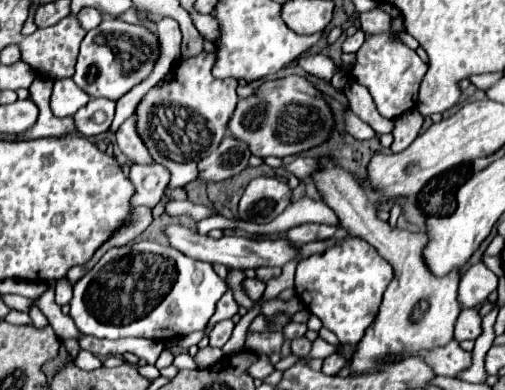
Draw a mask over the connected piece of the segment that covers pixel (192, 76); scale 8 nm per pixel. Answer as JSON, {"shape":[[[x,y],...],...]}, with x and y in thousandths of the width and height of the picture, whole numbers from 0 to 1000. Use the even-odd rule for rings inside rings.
{"shape":[[[392,138],[368,159],[356,159],[349,169],[349,200],[341,205],[341,215],[325,215],[321,226],[301,226],[285,251],[281,262],[273,267],[269,277],[269,292],[273,292],[273,344],[281,344],[281,359],[289,359],[289,374],[297,385],[297,395],[305,400],[305,410],[321,426],[329,426],[341,446],[341,462],[337,462],[337,477],[368,477],[372,467],[388,462],[392,456],[392,421],[404,400],[412,400],[416,390],[424,390],[448,333],[451,333],[451,313],[467,282],[467,267],[471,267],[471,241],[467,241],[467,221],[471,210],[463,200],[448,200],[448,205],[432,205],[420,195],[420,164],[424,164],[424,138]],[[321,267],[356,267],[364,277],[372,277],[376,287],[396,287],[396,333],[388,338],[388,359],[392,359],[392,395],[388,385],[364,405],[364,415],[345,415],[337,405],[329,405],[309,364],[301,359],[301,338],[297,338],[297,313],[301,313],[301,287],[309,272],[321,272]]]}

